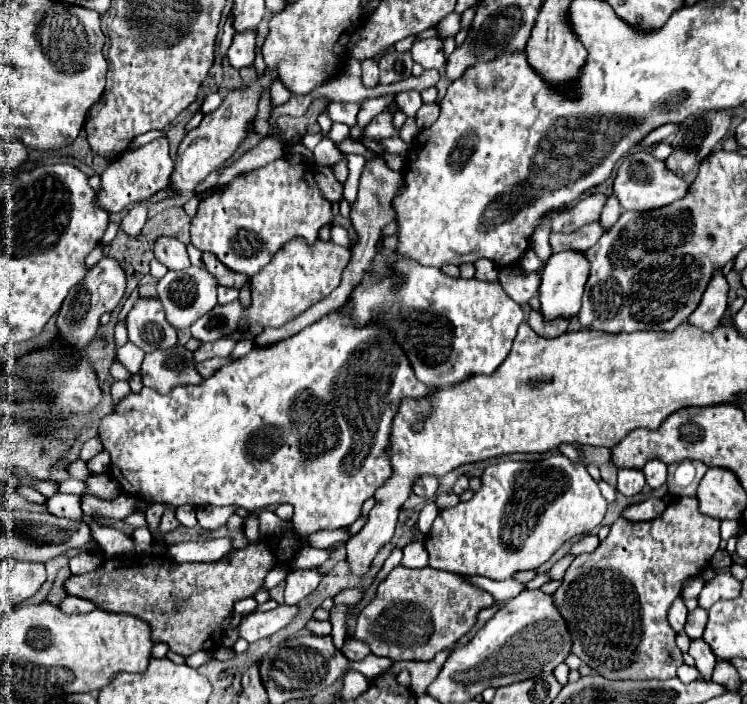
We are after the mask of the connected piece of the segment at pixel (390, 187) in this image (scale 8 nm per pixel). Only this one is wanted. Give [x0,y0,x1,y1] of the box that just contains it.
[256,158,404,346]

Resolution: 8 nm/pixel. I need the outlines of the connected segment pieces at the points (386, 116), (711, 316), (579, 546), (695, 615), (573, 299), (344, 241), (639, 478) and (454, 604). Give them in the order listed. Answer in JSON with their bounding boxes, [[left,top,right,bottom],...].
[[364,112,398,140],[688,272,728,332],[570,534,600,556],[684,608,708,640],[540,248,588,318],[330,226,354,248],[618,468,644,496],[354,566,494,660]]

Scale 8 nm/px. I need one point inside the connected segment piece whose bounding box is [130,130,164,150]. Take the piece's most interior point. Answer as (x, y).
(139, 141)

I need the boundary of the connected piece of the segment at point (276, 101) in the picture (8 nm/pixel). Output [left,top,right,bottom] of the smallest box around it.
[271,80,291,108]

